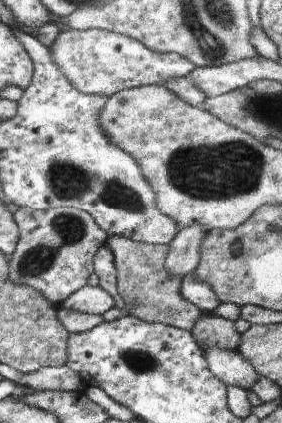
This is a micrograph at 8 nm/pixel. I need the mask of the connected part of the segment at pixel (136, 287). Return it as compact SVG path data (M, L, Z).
M107 237L108 247L113 253L117 269L117 291L124 301L124 315L144 321L160 322L192 332L201 311L180 295L182 277L174 277L164 269L168 245L138 243L123 237Z

